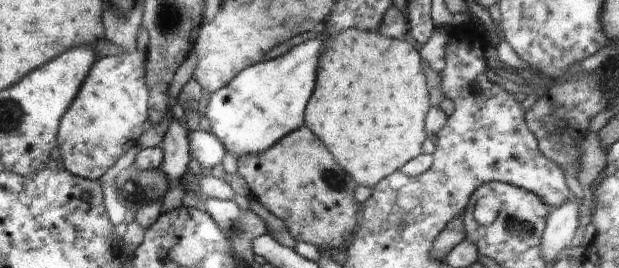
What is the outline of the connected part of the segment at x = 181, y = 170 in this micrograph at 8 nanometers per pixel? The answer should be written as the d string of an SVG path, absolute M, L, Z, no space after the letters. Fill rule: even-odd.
M175 120L166 130L161 142L163 161L160 170L166 174L172 187L182 182L188 172L188 162L191 159L189 133L186 125Z

